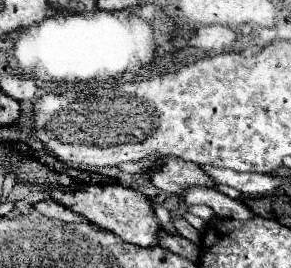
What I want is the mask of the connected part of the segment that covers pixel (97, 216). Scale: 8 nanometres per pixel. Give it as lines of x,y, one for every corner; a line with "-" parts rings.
76,184
70,186
58,186
50,192
50,198
58,204
64,204
68,210
80,214
90,224
112,230
118,234
124,242
136,244
136,246
156,246
158,244
158,232
162,226
158,224
158,218
152,210
152,204
148,198
144,198
140,192
120,186
120,184

